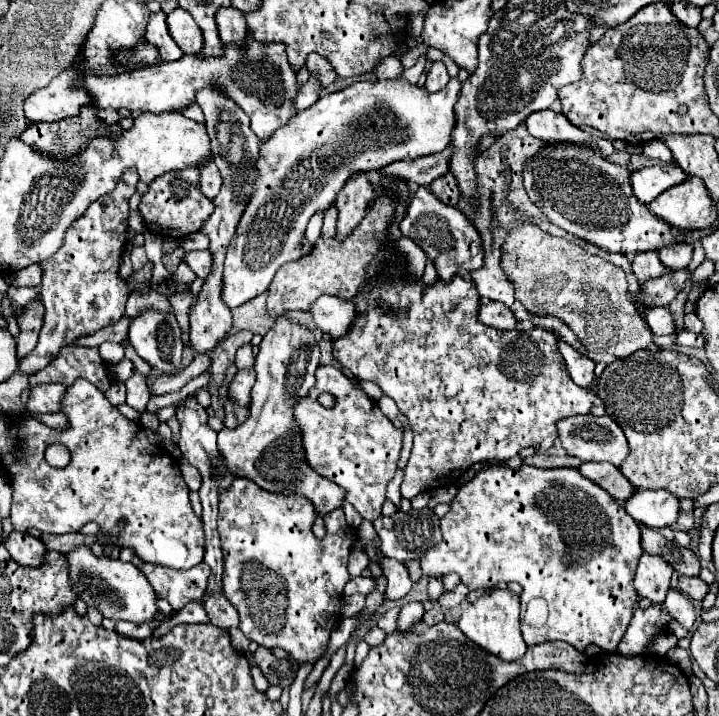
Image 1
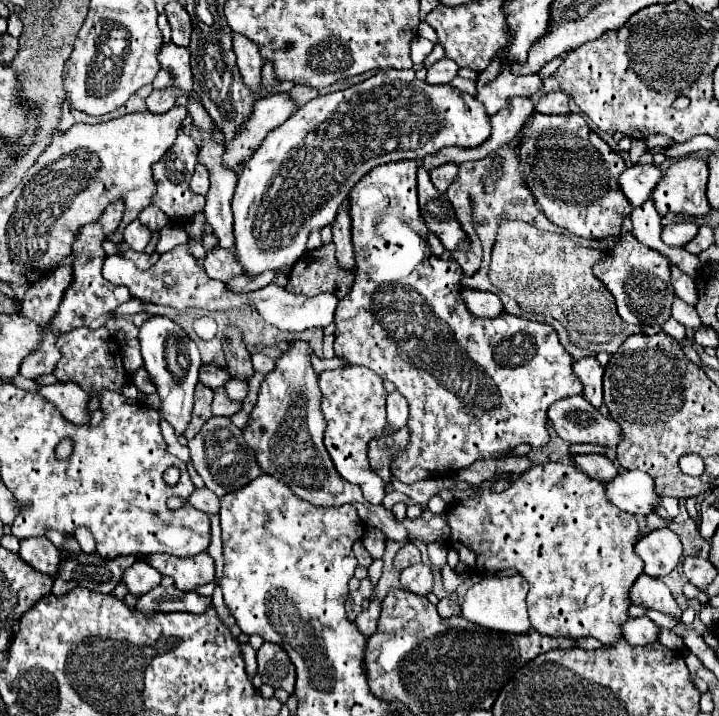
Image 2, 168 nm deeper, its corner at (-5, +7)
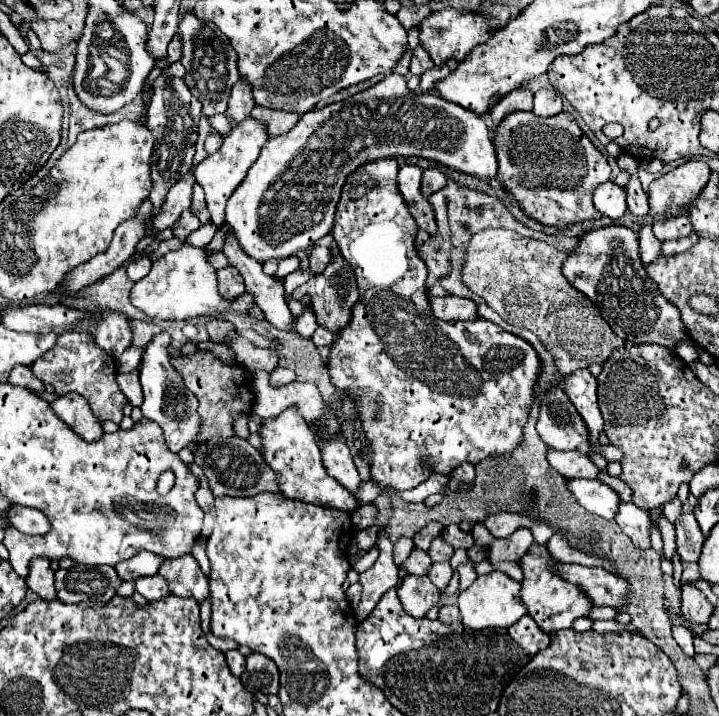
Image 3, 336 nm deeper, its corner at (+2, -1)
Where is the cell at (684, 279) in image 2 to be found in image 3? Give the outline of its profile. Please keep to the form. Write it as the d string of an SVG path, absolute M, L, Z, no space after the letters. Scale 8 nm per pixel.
M650 225L642 227L642 231L638 233L638 239L640 239L640 257L642 257L642 263L650 265L650 263L656 263L660 257L664 257L662 243L656 241Z

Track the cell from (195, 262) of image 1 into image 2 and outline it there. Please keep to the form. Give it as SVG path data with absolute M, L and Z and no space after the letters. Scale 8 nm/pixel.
M221 247L207 253L203 267L205 267L205 271L211 279L219 279L219 281L225 281L225 283L243 273L243 267L239 267L239 263L235 261L235 253L225 251Z

